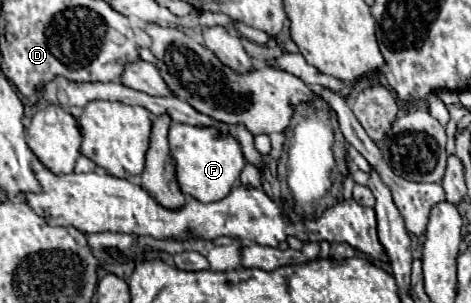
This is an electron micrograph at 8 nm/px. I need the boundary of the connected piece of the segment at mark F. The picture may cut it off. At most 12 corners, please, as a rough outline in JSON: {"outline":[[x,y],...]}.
{"outline":[[175,122],[181,190],[223,200],[247,164],[237,138]]}

